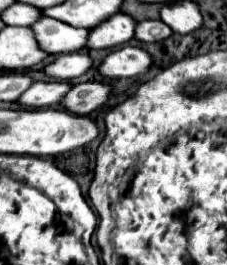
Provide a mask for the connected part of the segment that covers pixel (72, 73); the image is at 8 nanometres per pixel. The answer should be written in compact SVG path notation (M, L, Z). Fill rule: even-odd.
M76 52L76 54L62 54L56 62L48 64L44 72L56 80L72 80L76 76L86 74L90 68L94 68L92 56L86 52Z

